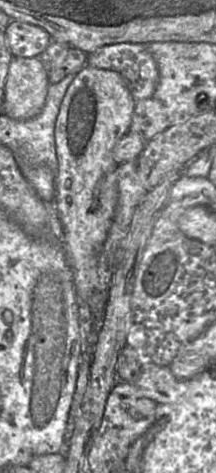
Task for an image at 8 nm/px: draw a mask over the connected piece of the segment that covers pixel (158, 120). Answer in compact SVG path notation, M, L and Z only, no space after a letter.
M153 97L136 101L129 131L136 131L150 141L170 126L169 111L163 102Z

